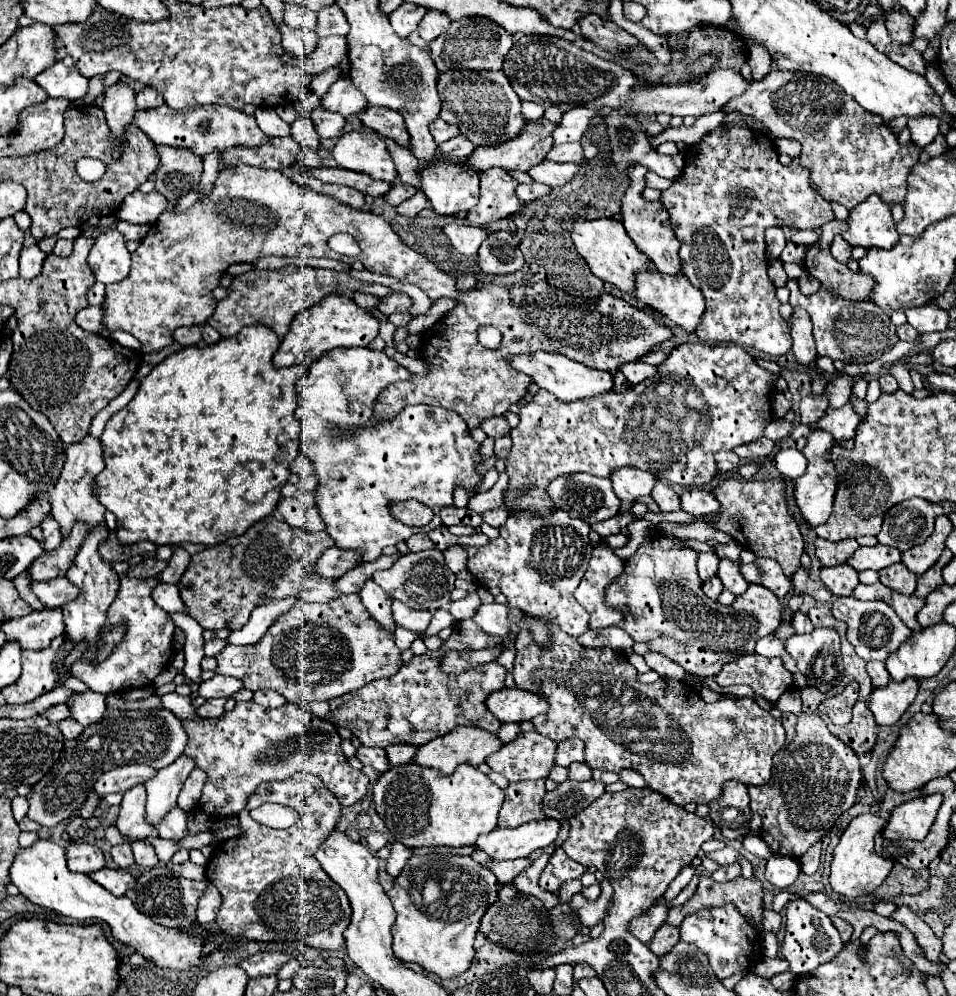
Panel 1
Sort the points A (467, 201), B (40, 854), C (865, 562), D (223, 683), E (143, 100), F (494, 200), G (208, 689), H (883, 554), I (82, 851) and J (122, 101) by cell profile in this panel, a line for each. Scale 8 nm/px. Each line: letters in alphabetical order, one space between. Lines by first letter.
A
B
C H
D G
E
F
I
J

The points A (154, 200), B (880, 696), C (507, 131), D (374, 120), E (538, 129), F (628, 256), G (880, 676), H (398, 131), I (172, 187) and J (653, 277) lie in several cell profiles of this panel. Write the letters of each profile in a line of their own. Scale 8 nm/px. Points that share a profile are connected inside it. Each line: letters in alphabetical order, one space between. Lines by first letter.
A
B
C
D H
E
F
G
I
J

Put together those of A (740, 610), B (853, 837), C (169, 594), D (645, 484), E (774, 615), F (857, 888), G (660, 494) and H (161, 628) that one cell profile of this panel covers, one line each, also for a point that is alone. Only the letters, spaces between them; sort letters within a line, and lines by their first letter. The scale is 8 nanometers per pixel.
A E
B F
C
D
G
H

